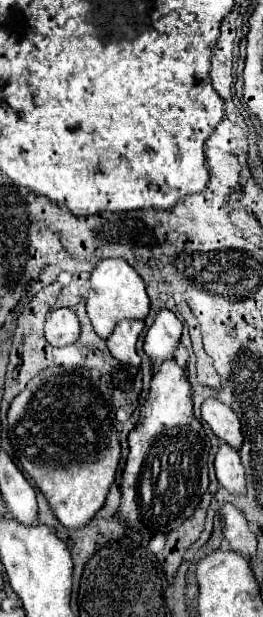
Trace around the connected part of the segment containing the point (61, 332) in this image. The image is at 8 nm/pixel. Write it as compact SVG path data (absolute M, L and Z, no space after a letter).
M74 309L52 311L50 317L46 319L44 335L52 347L64 347L74 343L80 335L80 325L78 325L78 317Z

